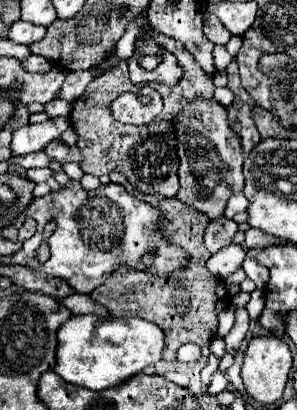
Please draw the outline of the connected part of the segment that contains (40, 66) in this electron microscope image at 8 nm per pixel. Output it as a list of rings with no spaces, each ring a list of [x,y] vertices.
[[[31,54],[29,58],[22,60],[22,66],[31,73],[48,72],[53,68],[54,64],[50,60],[43,58],[42,56]]]

